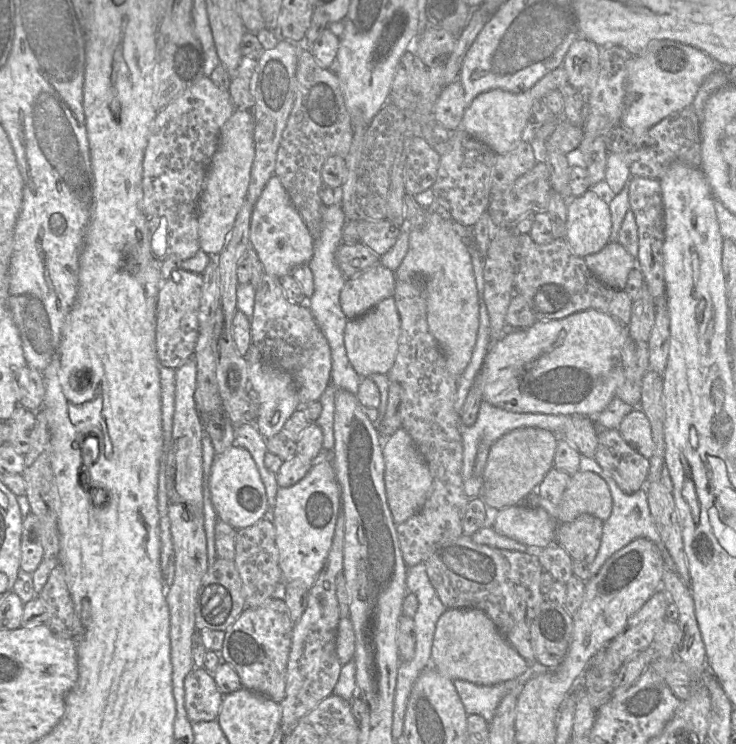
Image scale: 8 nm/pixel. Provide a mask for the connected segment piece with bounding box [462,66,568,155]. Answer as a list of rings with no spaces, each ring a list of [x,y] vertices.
[[[560,66],[550,71],[531,89],[523,93],[511,93],[501,89],[483,92],[476,96],[466,108],[462,128],[496,155],[504,154],[521,141],[522,134],[529,123],[533,103],[537,99],[544,99],[548,92],[559,90],[564,85],[568,85],[567,74],[564,67]]]

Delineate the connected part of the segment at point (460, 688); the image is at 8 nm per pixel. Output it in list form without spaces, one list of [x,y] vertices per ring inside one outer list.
[[[536,661],[529,663],[526,671],[518,677],[502,683],[485,686],[461,679],[455,679],[453,683],[466,713],[478,714],[491,723],[498,705],[507,694],[513,693],[517,697],[531,677],[547,672],[549,669]]]

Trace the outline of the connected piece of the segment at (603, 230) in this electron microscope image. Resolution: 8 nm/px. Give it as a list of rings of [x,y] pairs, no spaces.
[[[592,189],[567,204],[565,241],[581,258],[601,251],[611,232],[609,205]]]

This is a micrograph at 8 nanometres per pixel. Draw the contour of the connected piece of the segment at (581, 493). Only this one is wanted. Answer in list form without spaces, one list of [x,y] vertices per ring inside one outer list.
[[[578,471],[563,493],[558,522],[574,520],[581,514],[590,514],[606,521],[612,512],[612,496],[603,478],[592,471]]]

